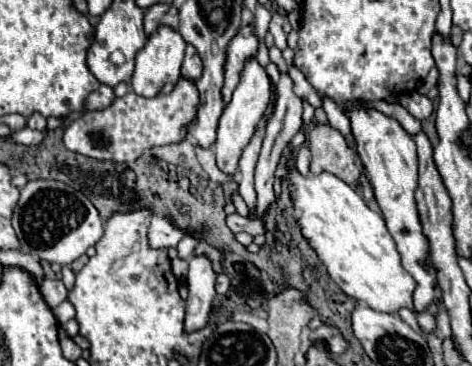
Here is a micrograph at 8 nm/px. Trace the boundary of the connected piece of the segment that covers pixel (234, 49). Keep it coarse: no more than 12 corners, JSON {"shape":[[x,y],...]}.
{"shape":[[238,33],[226,47],[224,105],[248,59],[256,57],[260,41],[254,33]]}

